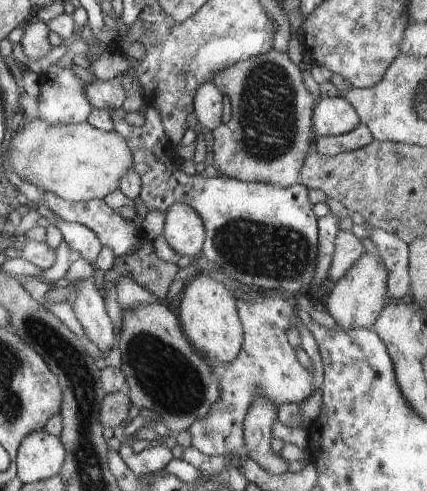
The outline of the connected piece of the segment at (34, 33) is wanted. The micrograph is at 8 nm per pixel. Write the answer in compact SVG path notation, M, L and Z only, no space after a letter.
M30 18L23 26L23 37L20 44L23 51L31 60L41 59L48 56L53 44L49 40L51 30L46 23Z

